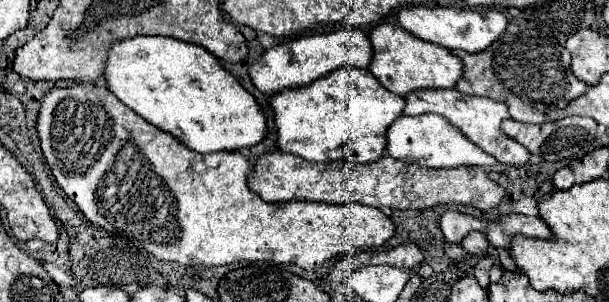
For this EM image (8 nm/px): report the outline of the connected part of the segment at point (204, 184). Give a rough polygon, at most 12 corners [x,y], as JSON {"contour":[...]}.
{"contour":[[102,84],[44,94],[58,186],[184,266],[379,248],[364,204],[270,204]]}

